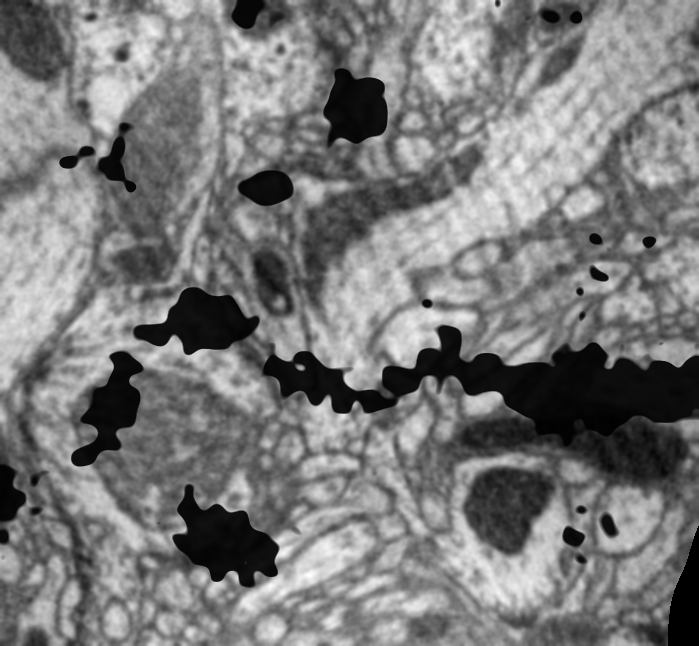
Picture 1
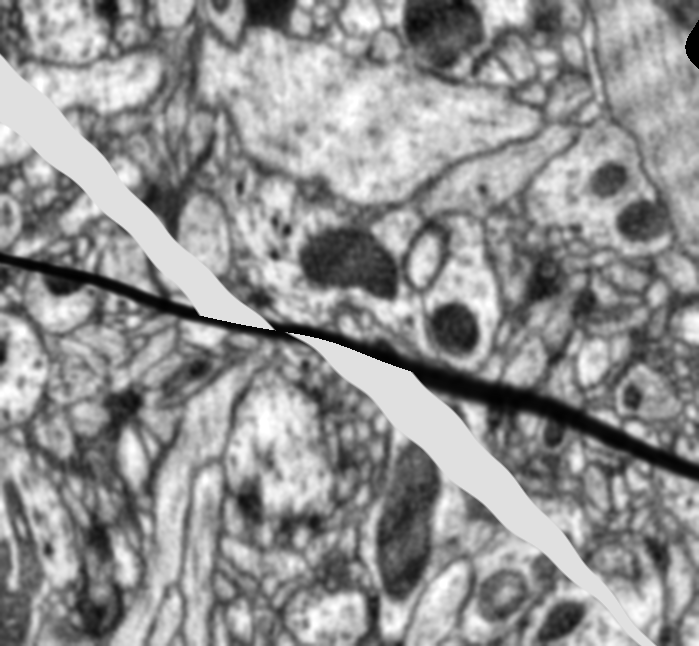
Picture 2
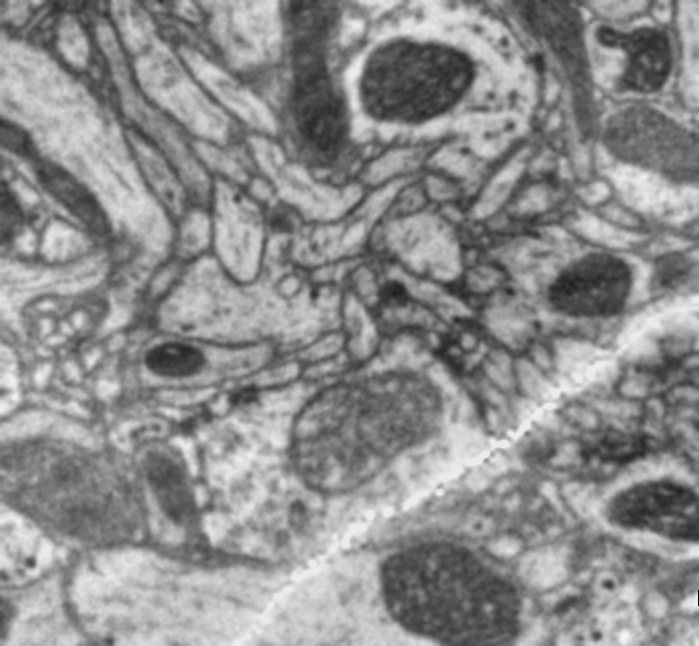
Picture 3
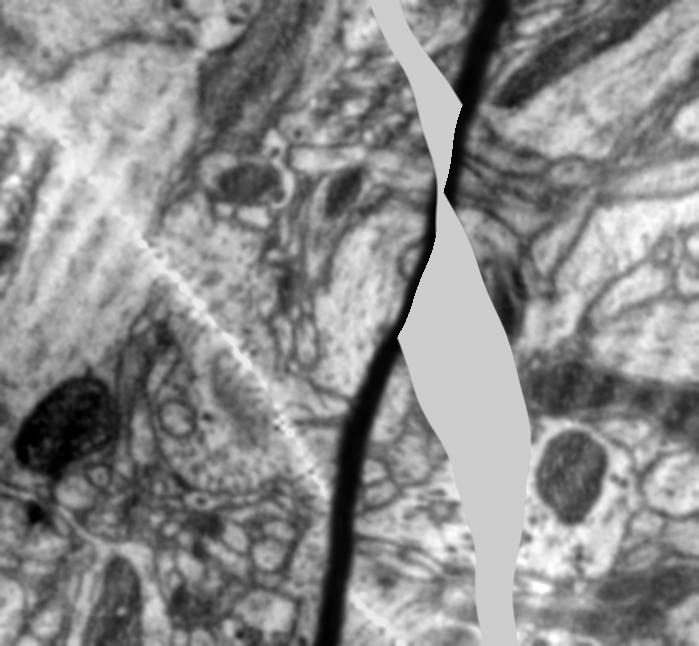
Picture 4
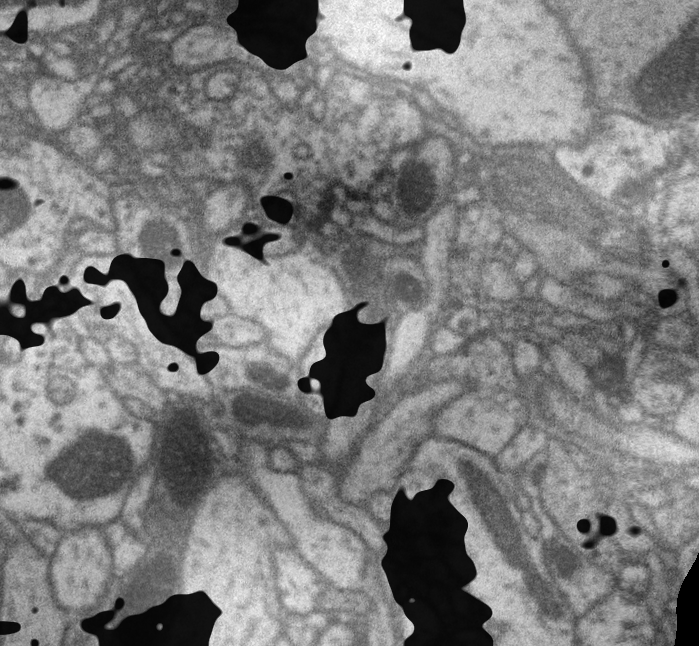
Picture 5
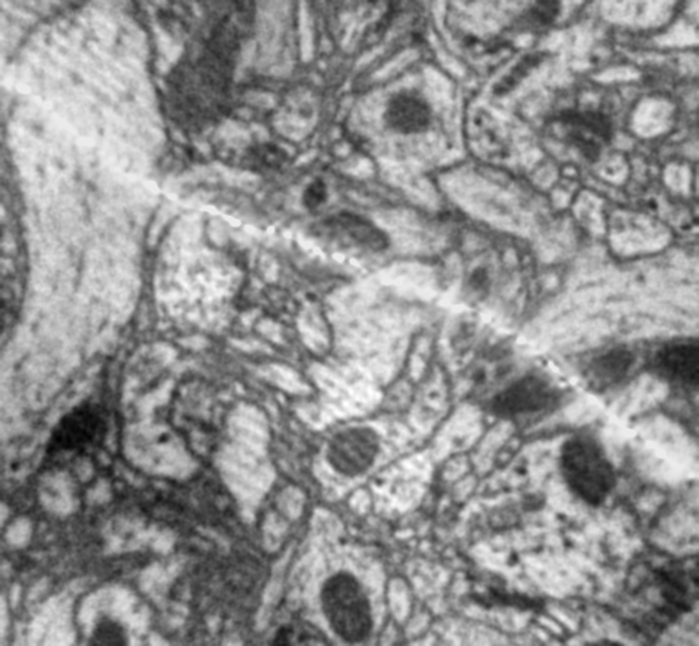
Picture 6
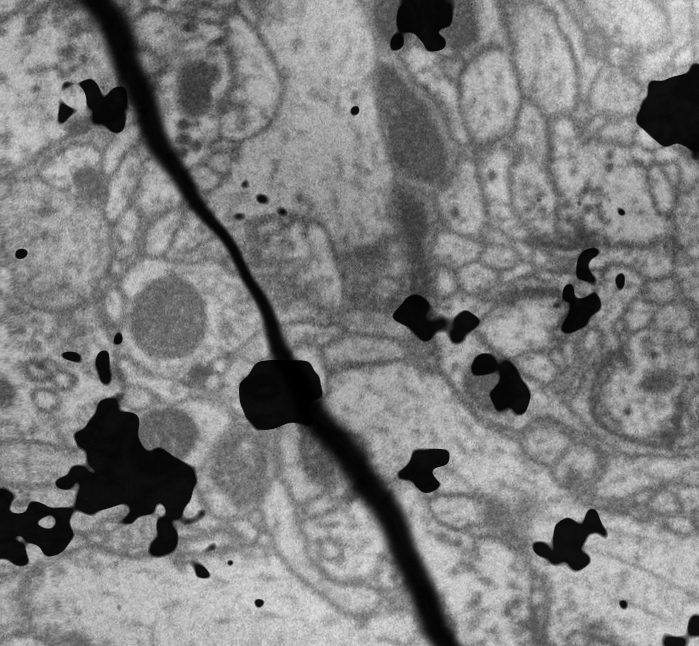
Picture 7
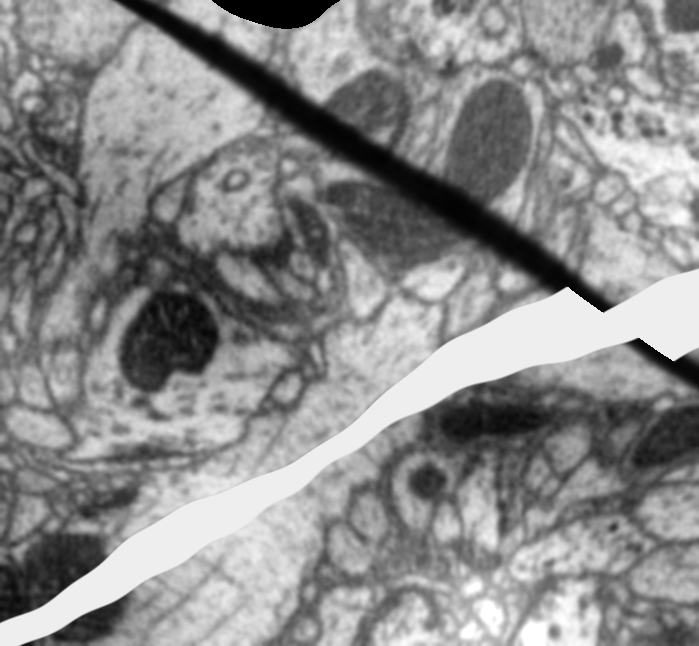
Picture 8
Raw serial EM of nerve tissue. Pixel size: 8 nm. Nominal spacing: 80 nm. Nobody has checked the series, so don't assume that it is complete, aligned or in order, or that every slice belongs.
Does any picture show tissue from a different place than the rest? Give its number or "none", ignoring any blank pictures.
2

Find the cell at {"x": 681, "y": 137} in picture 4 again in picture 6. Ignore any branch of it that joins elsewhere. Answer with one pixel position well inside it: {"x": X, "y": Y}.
{"x": 653, "y": 118}

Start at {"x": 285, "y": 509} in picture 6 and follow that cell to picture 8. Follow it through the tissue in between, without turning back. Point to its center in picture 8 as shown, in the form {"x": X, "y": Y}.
{"x": 371, "y": 521}

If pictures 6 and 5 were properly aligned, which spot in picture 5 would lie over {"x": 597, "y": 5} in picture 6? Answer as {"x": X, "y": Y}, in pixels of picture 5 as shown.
{"x": 550, "y": 608}

